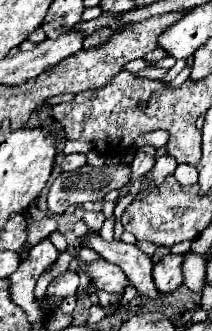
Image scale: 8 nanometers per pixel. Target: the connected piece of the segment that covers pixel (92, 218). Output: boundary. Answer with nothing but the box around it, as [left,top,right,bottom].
[82,212,104,232]

